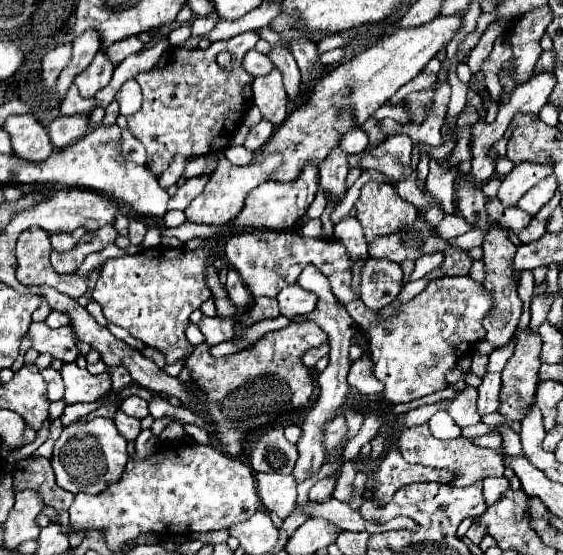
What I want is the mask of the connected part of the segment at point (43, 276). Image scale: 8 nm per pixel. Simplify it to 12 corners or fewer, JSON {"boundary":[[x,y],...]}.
{"boundary":[[31,227],[17,241],[17,279],[27,287],[87,289],[85,275],[59,275],[49,235]]}

